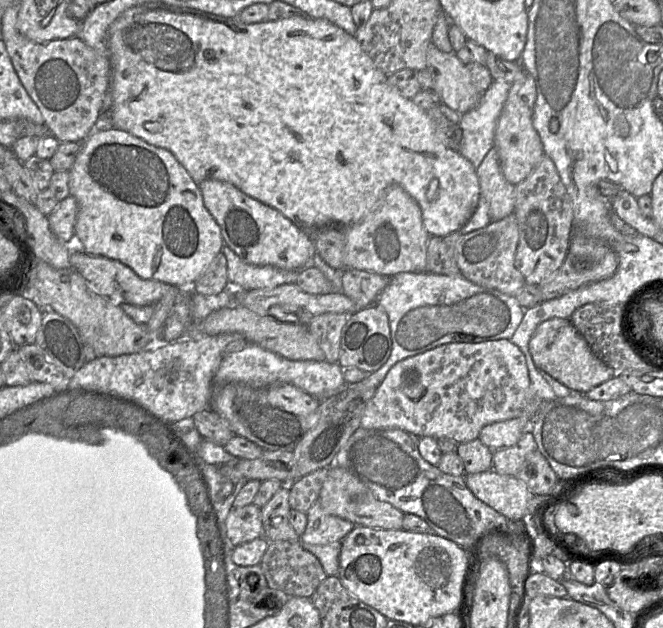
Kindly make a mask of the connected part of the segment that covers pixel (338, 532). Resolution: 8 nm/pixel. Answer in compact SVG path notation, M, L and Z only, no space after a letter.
M317 500L307 511L307 526L301 542L312 545L330 545L341 542L355 527L352 522L326 513Z

